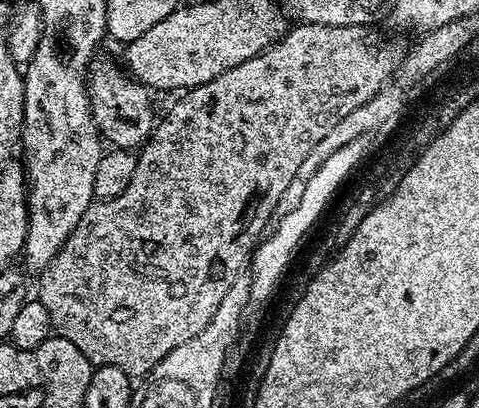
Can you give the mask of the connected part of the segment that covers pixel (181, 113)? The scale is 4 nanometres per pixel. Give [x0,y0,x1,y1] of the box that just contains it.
[37,23,404,377]

